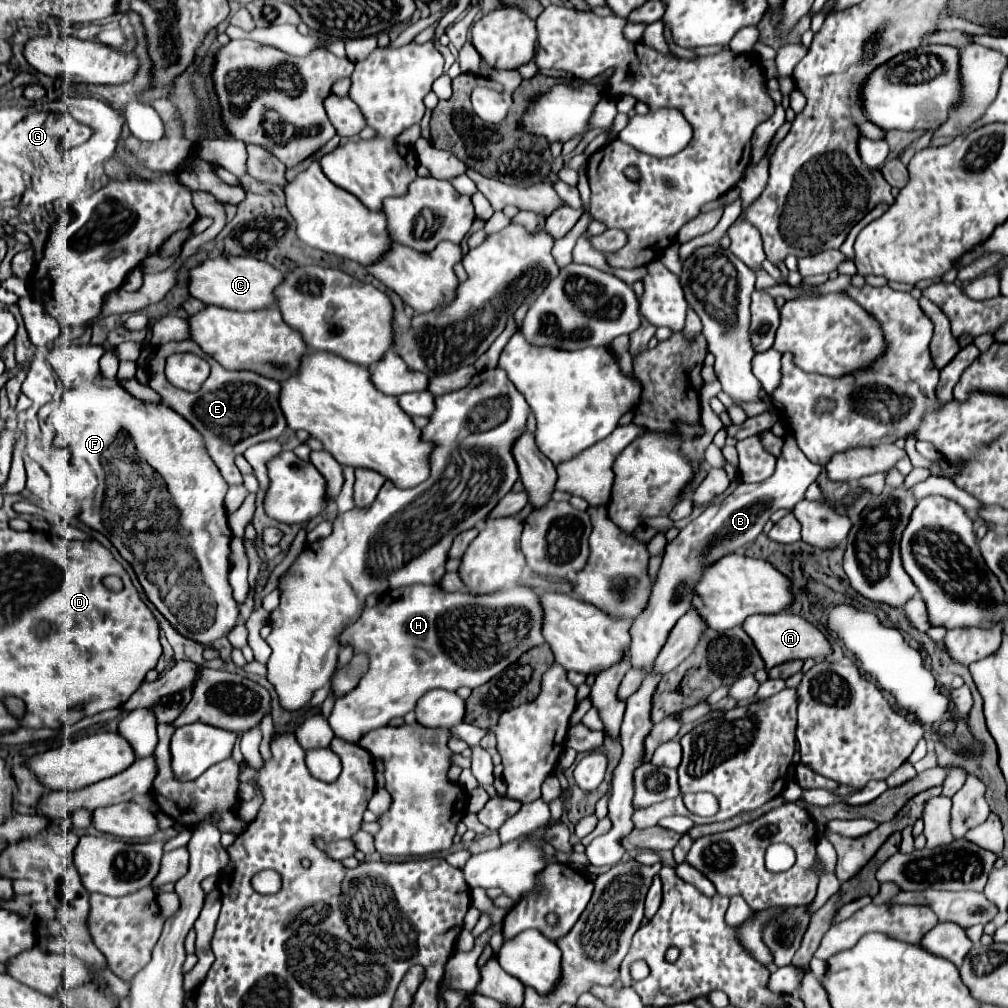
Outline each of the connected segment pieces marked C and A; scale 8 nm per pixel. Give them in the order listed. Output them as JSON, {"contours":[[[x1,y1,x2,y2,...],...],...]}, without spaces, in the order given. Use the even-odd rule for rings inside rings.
{"contours":[[[210,255,204,263,190,271,188,291,194,299,206,305,216,305,234,311,256,311,274,305,274,287,284,281,284,275,268,263,246,255]],[[792,613,752,615,750,619,746,619,746,623,742,623,742,629,754,641,754,647,762,655,766,669,770,669,778,663,784,663,784,661,792,661,792,659,808,659,808,657,818,659,818,657,830,655,830,651,832,651,826,635,822,631,818,631,812,623,808,623,800,615,792,615]]]}

